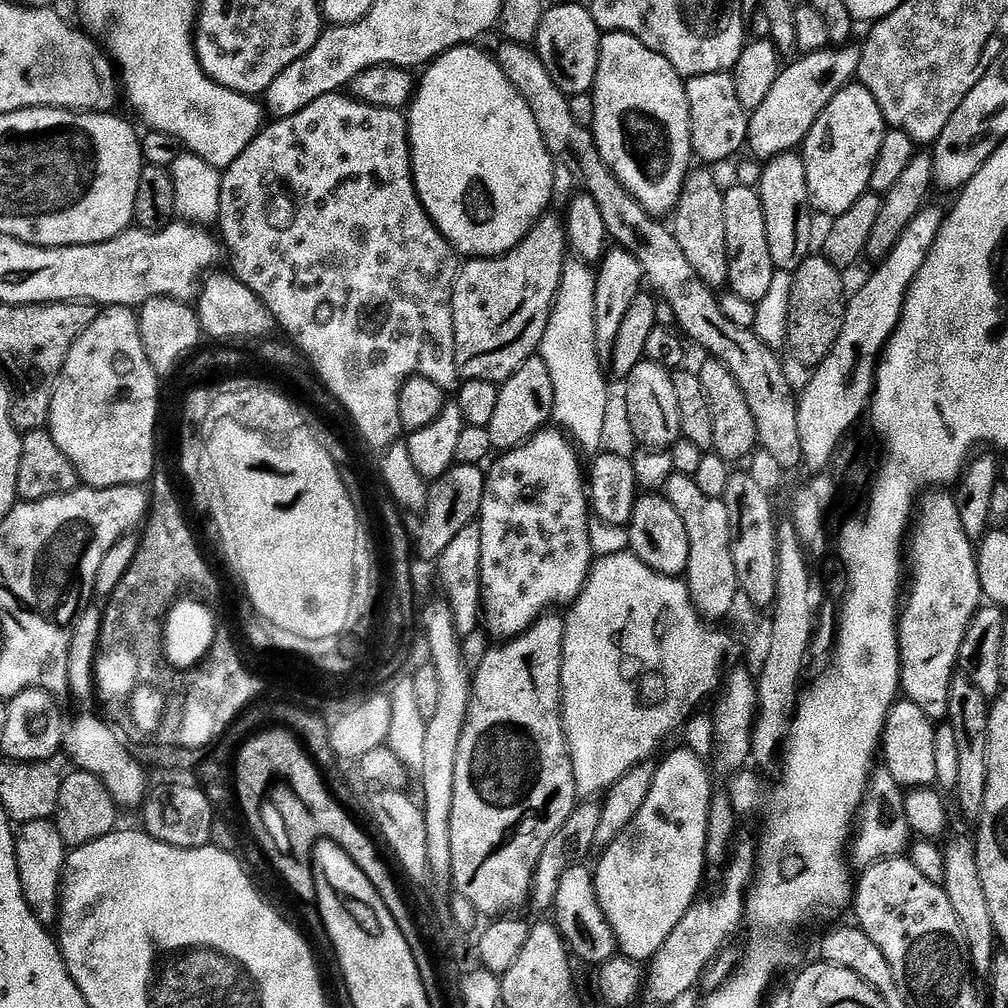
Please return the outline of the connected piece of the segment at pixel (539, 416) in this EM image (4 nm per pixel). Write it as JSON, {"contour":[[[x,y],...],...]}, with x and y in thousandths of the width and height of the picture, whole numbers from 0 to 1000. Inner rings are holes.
{"contour":[[[539,355],[523,357],[514,371],[495,382],[495,387],[494,404],[490,407],[490,415],[484,420],[482,429],[491,443],[493,440],[496,446],[507,446],[522,439],[531,429],[548,417],[548,409],[552,405],[548,366]]]}

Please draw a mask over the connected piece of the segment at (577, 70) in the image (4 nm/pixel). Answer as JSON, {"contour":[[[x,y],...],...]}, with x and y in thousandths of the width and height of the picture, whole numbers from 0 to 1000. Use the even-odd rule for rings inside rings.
{"contour":[[[552,4],[541,11],[536,29],[530,41],[531,51],[535,52],[538,62],[544,67],[544,72],[550,77],[550,81],[560,90],[560,94],[570,97],[578,93],[586,92],[591,86],[591,70],[595,64],[595,37],[597,29],[591,24],[586,11],[575,4]]]}

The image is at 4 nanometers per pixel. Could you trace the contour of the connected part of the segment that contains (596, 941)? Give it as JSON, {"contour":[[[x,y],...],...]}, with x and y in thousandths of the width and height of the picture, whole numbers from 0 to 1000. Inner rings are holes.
{"contour":[[[564,860],[556,871],[556,880],[552,885],[550,900],[552,899],[551,916],[560,927],[560,932],[569,941],[570,947],[583,956],[594,958],[612,947],[612,922],[608,921],[595,897],[591,886],[591,869],[583,861]]]}

